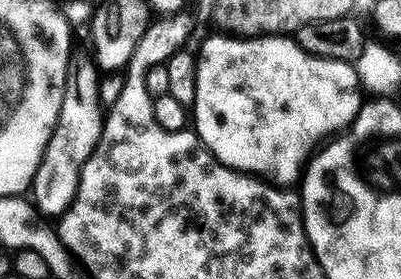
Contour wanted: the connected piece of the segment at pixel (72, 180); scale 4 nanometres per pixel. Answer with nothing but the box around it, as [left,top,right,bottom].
[33,57,105,216]

